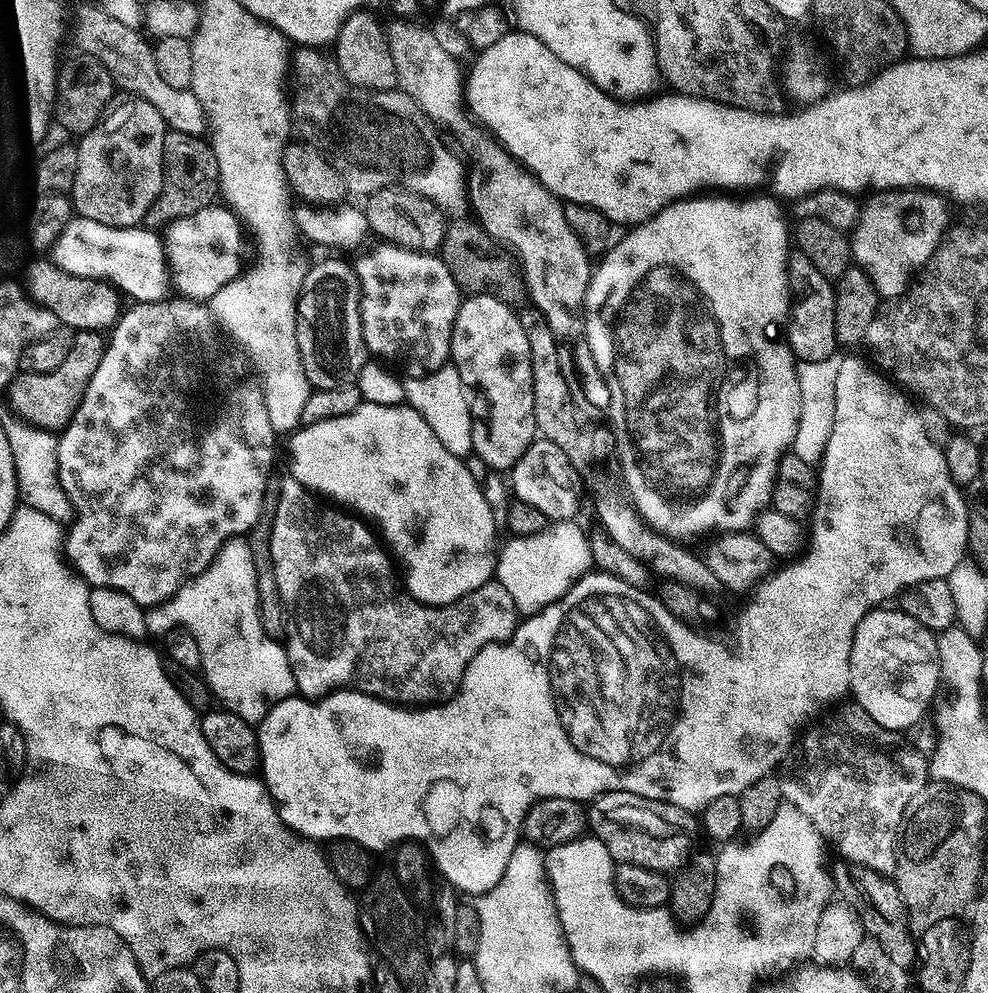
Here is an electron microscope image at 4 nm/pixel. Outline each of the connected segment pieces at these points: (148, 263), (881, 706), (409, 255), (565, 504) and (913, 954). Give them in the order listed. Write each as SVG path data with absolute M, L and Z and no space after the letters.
M73 215L70 223L58 234L58 242L50 249L50 259L53 264L66 270L66 274L74 274L78 278L87 280L104 280L112 284L125 297L133 296L133 301L142 304L158 304L165 299L170 292L170 265L164 250L163 239L152 232L143 232L143 227L115 228L102 222L94 222L94 218Z
M877 606L868 611L856 627L850 650L848 683L855 703L860 705L878 726L889 728L891 732L903 733L904 728L912 728L924 716L924 711L933 707L936 687L942 684L940 663L936 659L936 637L932 629L922 626L910 614L892 606Z
M377 243L376 252L360 256L354 263L356 281L360 284L360 321L364 345L377 361L409 377L425 376L449 363L452 355L452 331L460 309L462 293L454 274L439 255L431 252L409 252L396 244Z
M536 438L522 454L521 458L510 471L512 477L512 496L521 500L526 506L534 506L534 510L538 510L545 518L552 522L561 520L572 520L575 512L580 508L580 488L582 492L582 476L576 471L576 468L570 462L570 458L566 458L566 454L562 452L549 440Z
M839 863L830 868L835 895L856 912L865 933L881 943L893 969L915 969L918 964L918 940L910 927L908 914L904 911L904 903L895 883L889 877L857 864Z

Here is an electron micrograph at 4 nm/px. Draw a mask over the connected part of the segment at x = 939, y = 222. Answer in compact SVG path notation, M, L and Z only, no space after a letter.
M915 188L893 190L891 192L877 192L873 199L860 209L860 216L850 233L850 256L855 267L861 268L868 281L876 287L876 293L882 298L899 298L904 295L908 285L923 268L924 263L932 257L949 231L948 208L950 204L945 197L935 192L925 192Z

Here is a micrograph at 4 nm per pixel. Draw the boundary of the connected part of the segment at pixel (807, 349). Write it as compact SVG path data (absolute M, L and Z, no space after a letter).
M798 250L788 254L788 291L790 293L790 315L786 325L786 339L792 355L801 364L831 360L837 355L838 345L834 334L834 298L836 289Z

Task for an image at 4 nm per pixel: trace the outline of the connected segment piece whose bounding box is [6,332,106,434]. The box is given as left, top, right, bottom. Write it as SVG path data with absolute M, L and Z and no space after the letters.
M76 332L73 346L60 366L45 372L21 371L6 389L8 404L13 413L33 424L35 428L45 428L47 432L59 433L74 418L98 362L102 362L106 340L99 332Z

